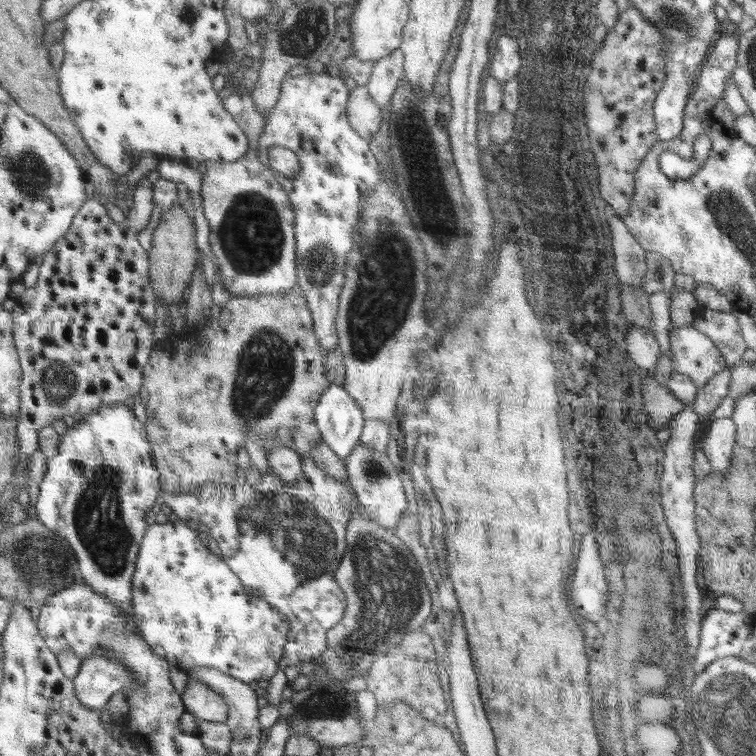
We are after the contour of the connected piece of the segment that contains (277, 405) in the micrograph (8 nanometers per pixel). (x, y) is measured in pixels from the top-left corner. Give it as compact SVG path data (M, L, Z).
M292 288L283 293L272 294L255 294L254 296L231 296L224 307L221 307L221 313L214 318L214 322L206 323L202 334L198 332L198 352L194 356L184 356L184 352L178 352L172 356L170 362L170 352L164 348L158 352L158 347L154 346L148 364L143 368L142 384L149 391L148 403L145 408L147 412L147 420L145 429L147 437L151 444L151 454L154 464L160 473L160 490L168 494L197 494L206 482L233 482L234 474L237 468L237 454L240 447L245 448L246 438L250 438L261 446L262 441L275 438L278 446L288 447L295 450L300 456L308 455L311 448L321 440L321 432L316 426L314 420L314 409L318 404L318 399L322 396L324 390L331 385L325 375L324 369L324 349L320 346L318 338L313 327L313 316L307 305L307 300L302 296L299 288Z

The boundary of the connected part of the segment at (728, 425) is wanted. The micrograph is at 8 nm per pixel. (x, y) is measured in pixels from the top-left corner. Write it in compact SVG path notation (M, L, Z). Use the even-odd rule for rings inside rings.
M731 418L712 419L706 437L698 443L704 450L711 468L723 473L730 466L737 430Z

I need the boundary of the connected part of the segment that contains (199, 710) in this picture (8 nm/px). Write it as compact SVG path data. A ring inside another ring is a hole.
M188 678L181 701L185 711L194 715L197 720L225 723L230 718L224 699L210 690L206 683L194 678Z

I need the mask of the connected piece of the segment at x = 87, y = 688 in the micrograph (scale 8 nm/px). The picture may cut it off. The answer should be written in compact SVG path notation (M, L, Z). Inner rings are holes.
M97 650L82 662L73 679L73 686L86 709L100 712L114 694L125 693L134 686L134 677L125 666L110 660L101 650Z

